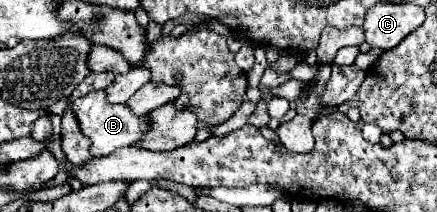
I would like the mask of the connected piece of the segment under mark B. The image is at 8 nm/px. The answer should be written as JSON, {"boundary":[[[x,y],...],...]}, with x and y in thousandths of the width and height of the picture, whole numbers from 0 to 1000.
{"boundary":[[[208,429],[204,448],[176,467],[172,486],[162,486],[167,533],[185,590],[190,637],[199,637],[208,656],[208,731],[213,741],[231,741],[231,731],[249,731],[254,712],[272,703],[272,693],[300,693],[314,665],[323,665],[336,637],[341,608],[341,542],[309,542],[291,495],[259,495],[245,476],[245,439],[240,429]]]}

